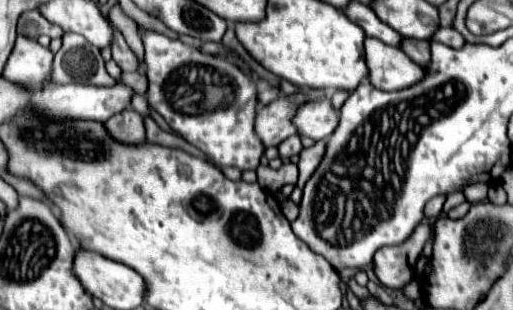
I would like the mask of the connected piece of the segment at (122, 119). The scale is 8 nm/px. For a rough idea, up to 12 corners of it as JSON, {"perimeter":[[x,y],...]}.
{"perimeter":[[132,107],[106,121],[114,139],[146,141],[144,119]]}

